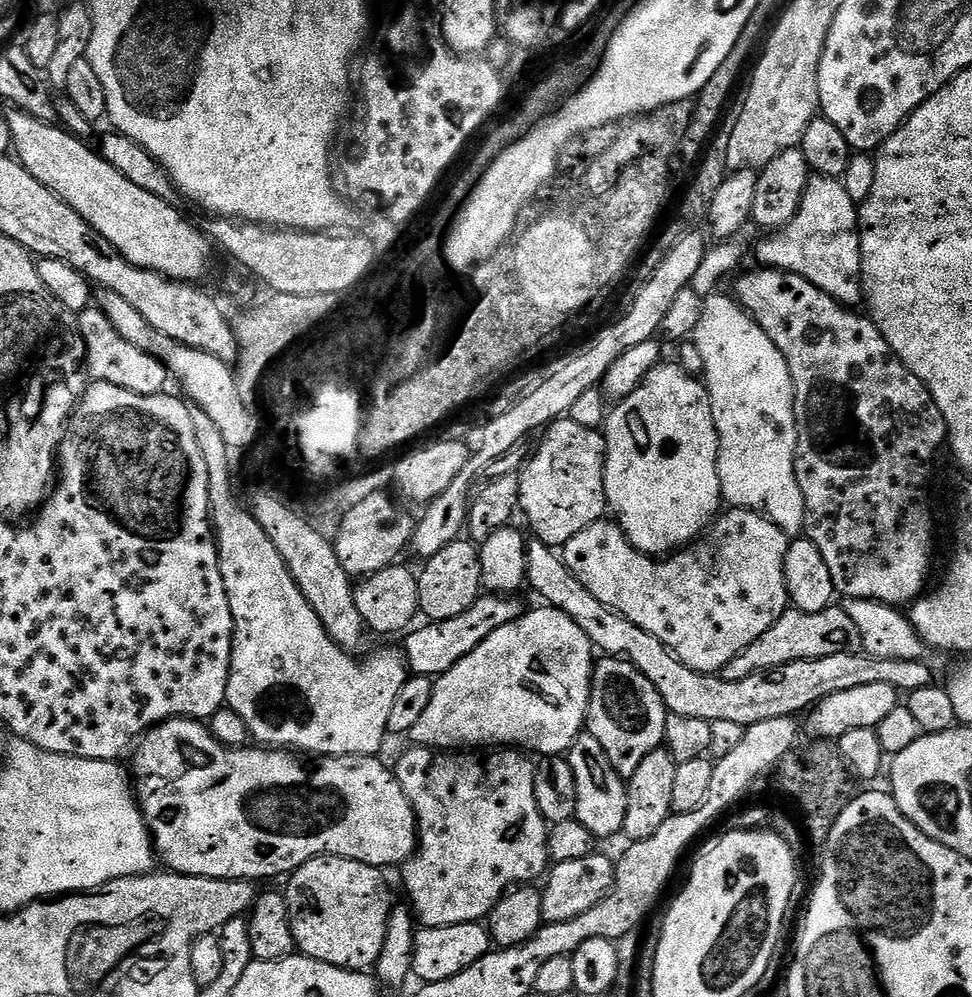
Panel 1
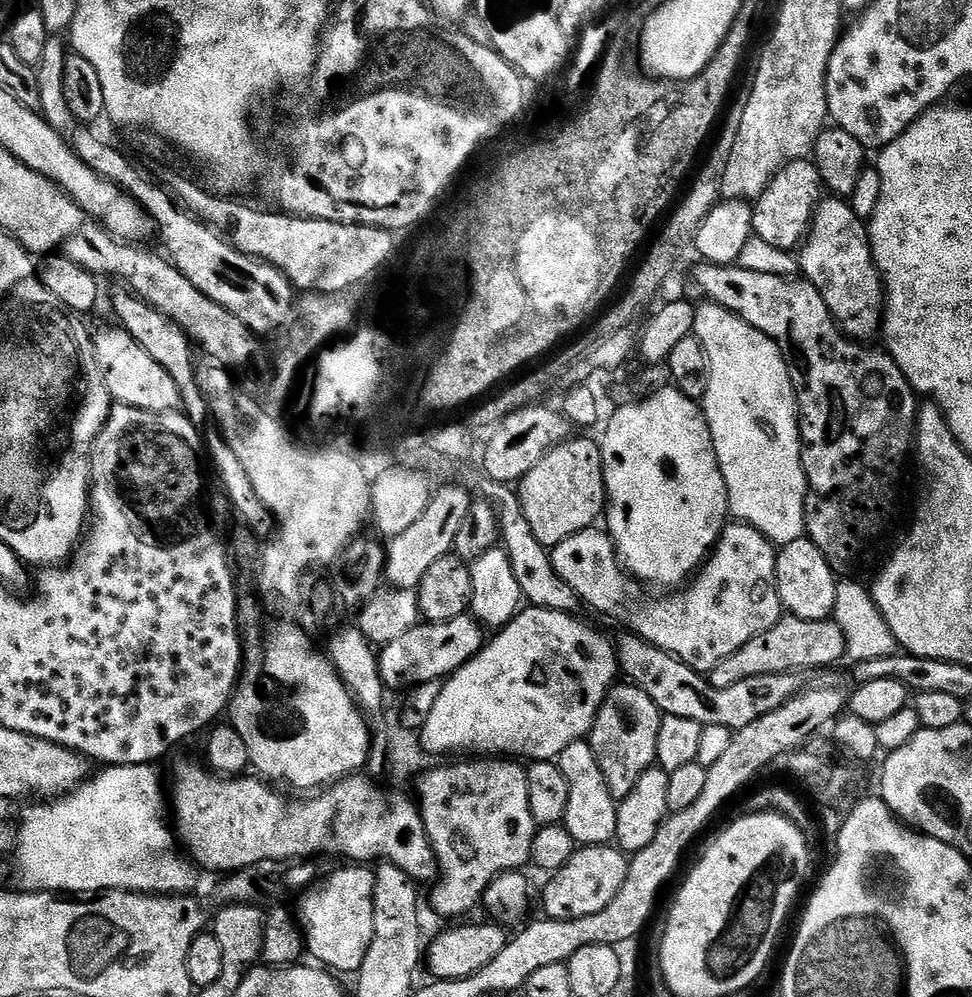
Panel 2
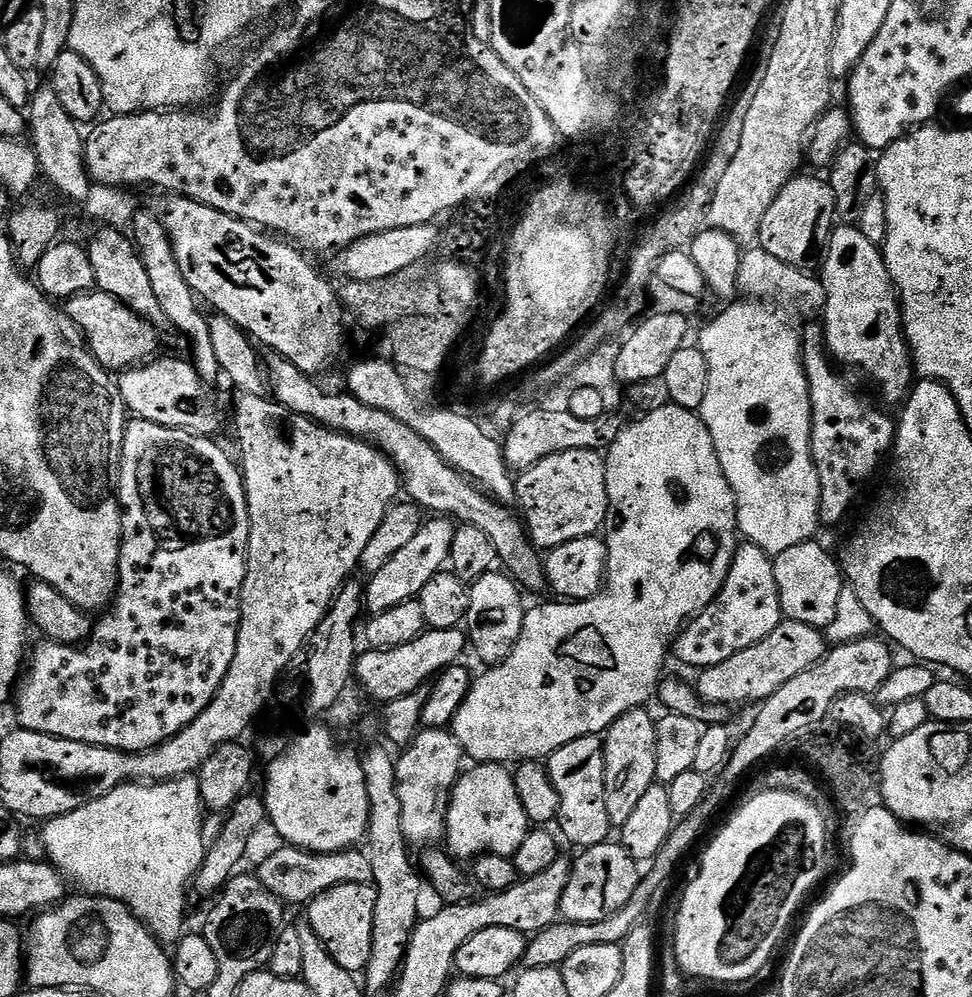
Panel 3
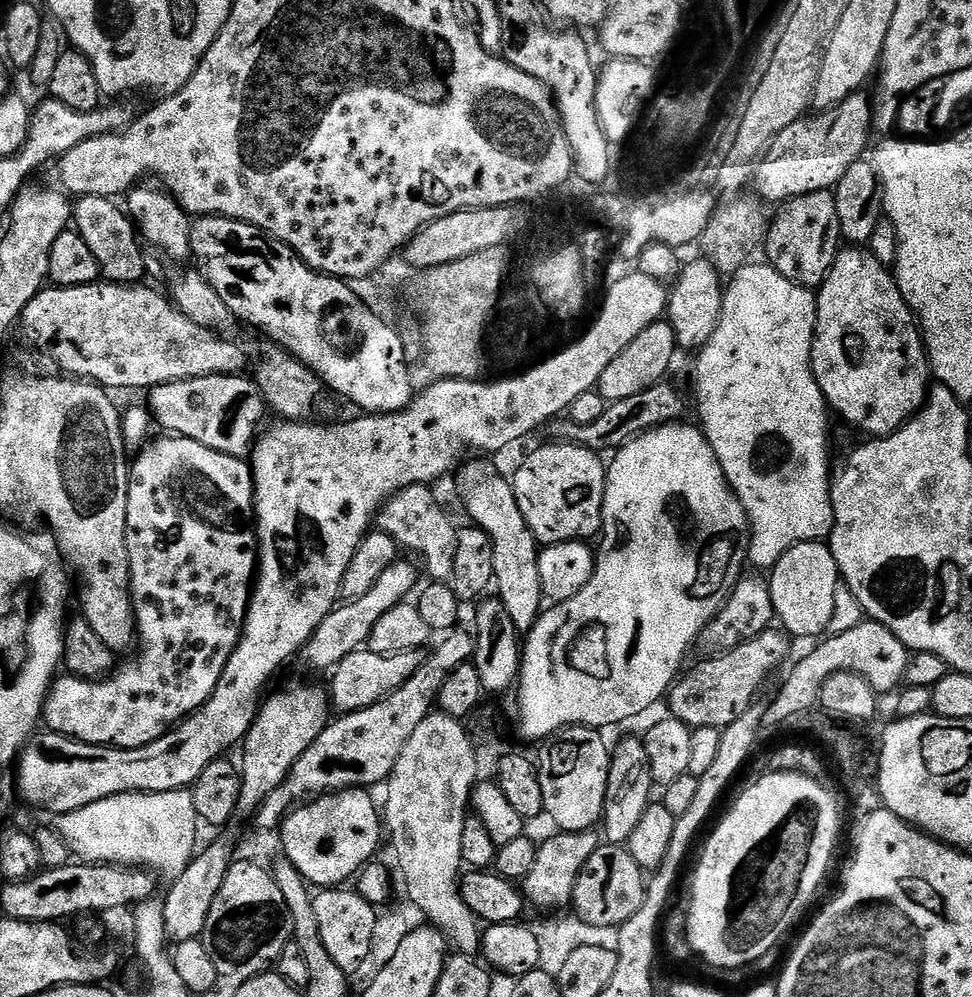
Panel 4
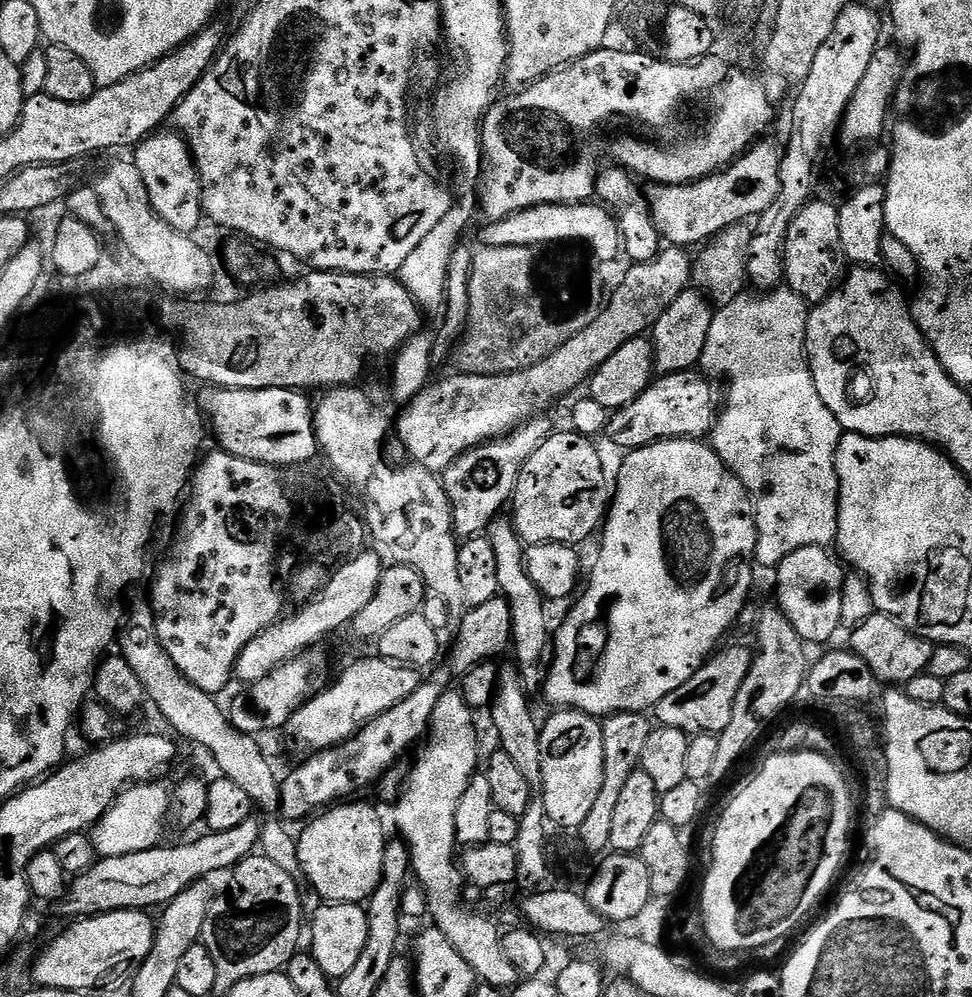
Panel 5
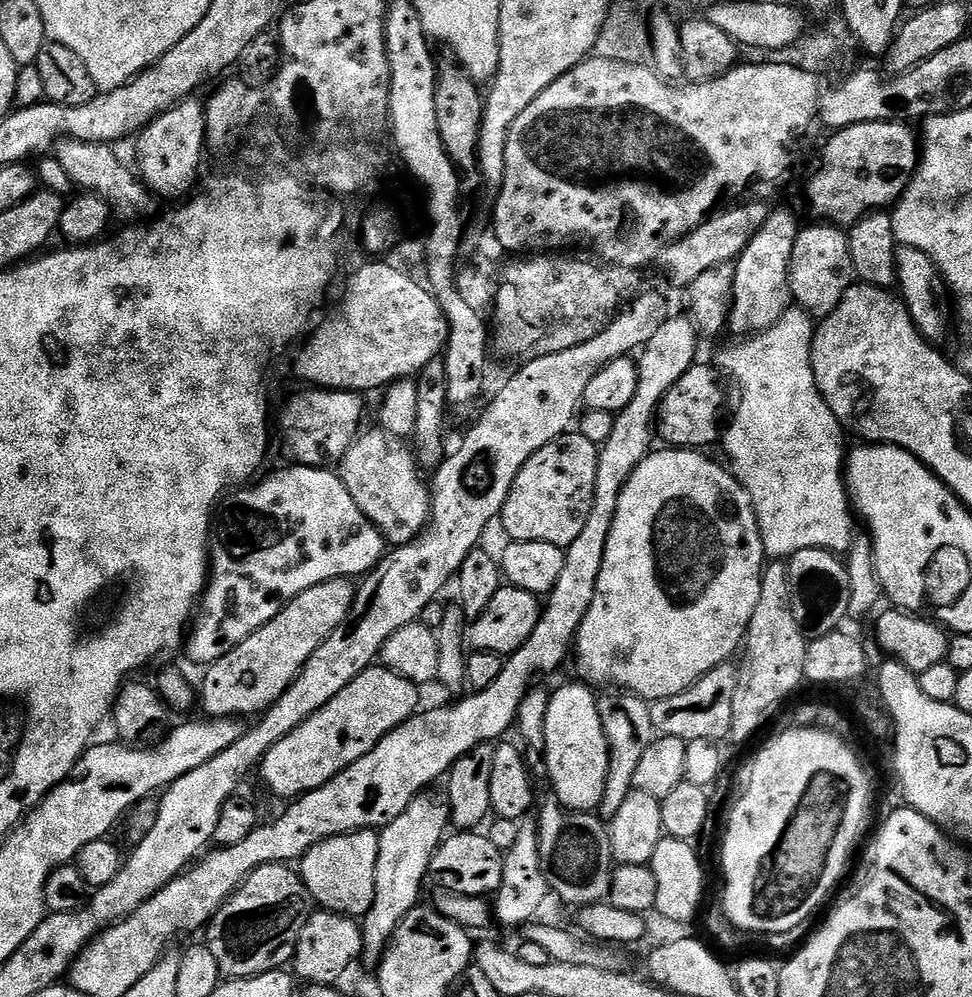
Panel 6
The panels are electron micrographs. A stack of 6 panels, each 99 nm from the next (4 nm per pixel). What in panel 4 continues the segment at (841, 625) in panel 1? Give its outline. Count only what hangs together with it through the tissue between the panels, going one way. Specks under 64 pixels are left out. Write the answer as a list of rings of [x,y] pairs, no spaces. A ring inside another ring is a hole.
[[[770,627],[758,638],[746,642],[721,656],[704,658],[697,668],[689,667],[672,685],[666,705],[671,719],[681,720],[689,728],[729,728],[748,708],[753,707],[760,687],[768,680],[768,675],[788,656],[789,637],[783,631]]]

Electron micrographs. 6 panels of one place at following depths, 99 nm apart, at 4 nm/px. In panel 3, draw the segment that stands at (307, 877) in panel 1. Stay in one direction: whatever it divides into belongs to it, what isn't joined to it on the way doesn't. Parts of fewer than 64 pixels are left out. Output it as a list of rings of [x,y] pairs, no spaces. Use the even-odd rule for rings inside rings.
[[[343,884],[318,894],[318,898],[307,905],[307,924],[313,928],[330,957],[342,966],[342,970],[360,974],[370,962],[375,901],[376,890],[372,884]]]

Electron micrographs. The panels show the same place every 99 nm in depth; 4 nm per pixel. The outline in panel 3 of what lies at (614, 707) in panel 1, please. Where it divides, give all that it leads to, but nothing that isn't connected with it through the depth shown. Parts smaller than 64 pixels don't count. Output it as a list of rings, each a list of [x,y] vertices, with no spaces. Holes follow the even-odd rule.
[[[635,708],[632,712],[622,714],[622,718],[615,720],[608,728],[607,732],[602,736],[604,742],[604,797],[606,798],[606,814],[610,814],[610,822],[613,829],[619,830],[622,825],[630,819],[631,812],[638,806],[638,802],[646,794],[646,790],[650,790],[650,786],[656,783],[656,771],[654,770],[654,746],[656,745],[656,720],[654,716],[648,713],[644,708]]]

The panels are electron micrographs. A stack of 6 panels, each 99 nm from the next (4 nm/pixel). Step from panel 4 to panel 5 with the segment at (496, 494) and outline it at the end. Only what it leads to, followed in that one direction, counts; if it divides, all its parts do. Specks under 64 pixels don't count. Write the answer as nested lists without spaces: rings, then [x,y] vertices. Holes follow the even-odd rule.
[[[497,518],[487,529],[488,541],[494,546],[494,558],[498,562],[499,595],[508,601],[512,614],[512,644],[516,648],[516,660],[520,663],[519,675],[524,678],[524,687],[529,693],[539,693],[543,689],[548,669],[552,666],[553,649],[550,647],[548,616],[544,613],[546,601],[543,594],[530,582],[530,574],[524,565],[525,545],[511,519]]]

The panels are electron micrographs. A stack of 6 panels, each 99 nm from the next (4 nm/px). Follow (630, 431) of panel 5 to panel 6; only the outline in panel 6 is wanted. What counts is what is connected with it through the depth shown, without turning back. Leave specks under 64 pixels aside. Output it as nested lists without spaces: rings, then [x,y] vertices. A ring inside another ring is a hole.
[[[697,362],[692,365],[666,394],[656,411],[654,432],[670,448],[686,448],[689,450],[708,450],[712,443],[722,436],[720,419],[724,416],[724,384],[720,381],[721,373],[715,367]]]

